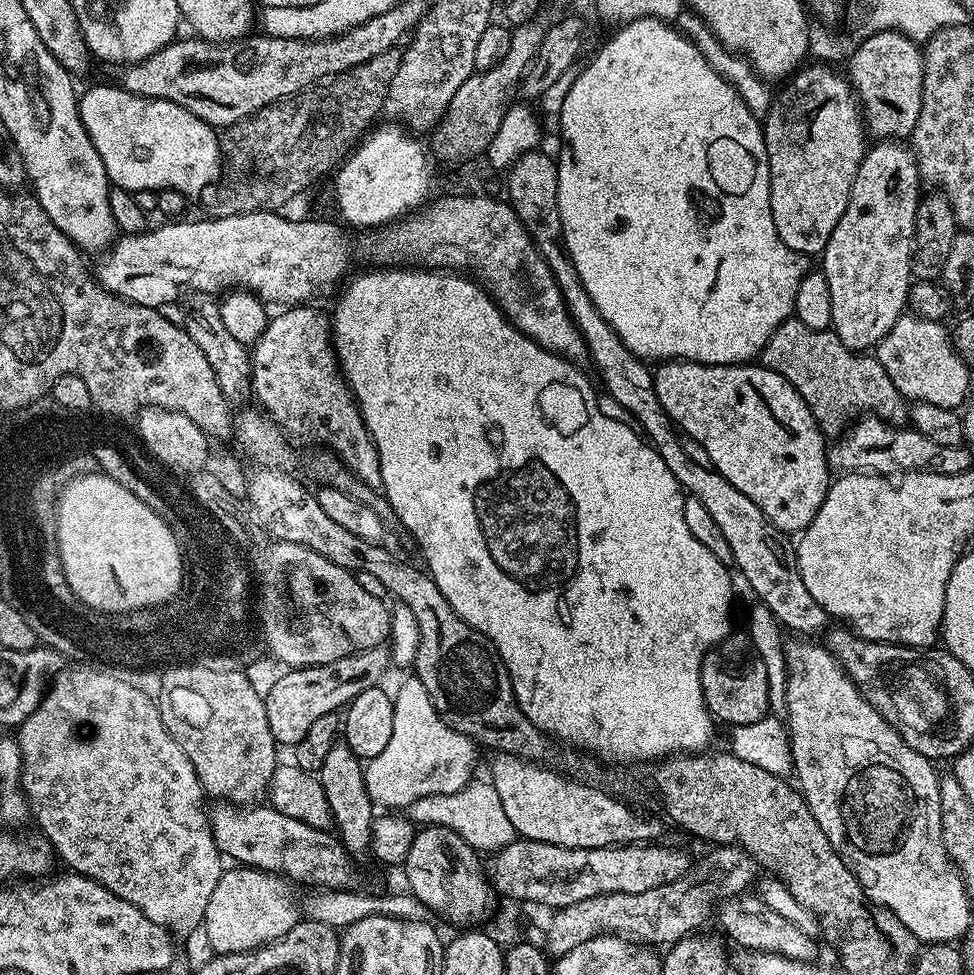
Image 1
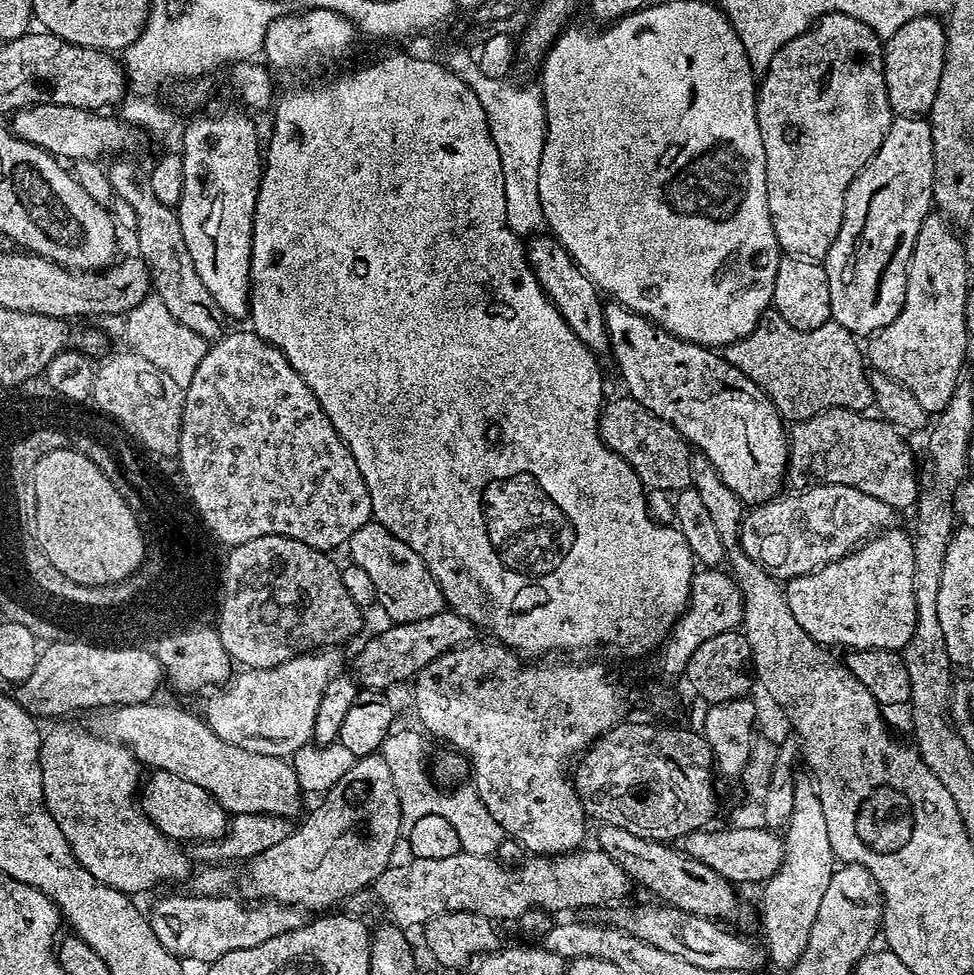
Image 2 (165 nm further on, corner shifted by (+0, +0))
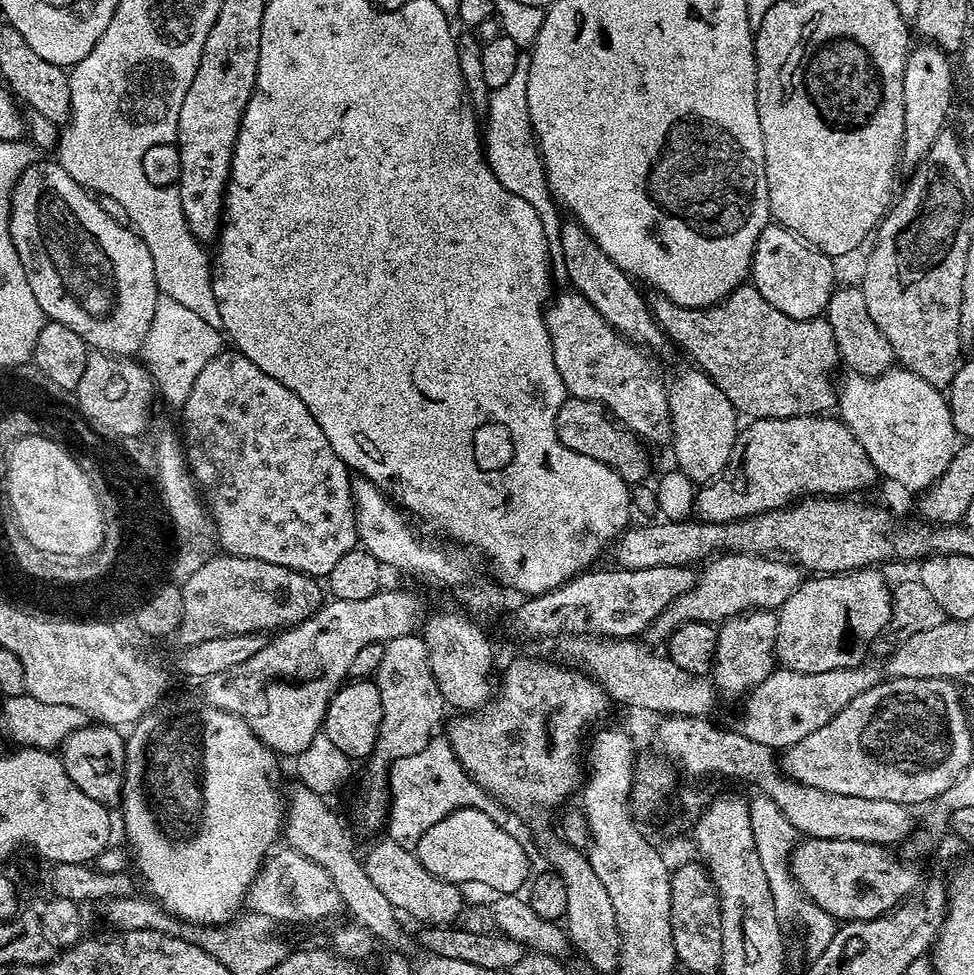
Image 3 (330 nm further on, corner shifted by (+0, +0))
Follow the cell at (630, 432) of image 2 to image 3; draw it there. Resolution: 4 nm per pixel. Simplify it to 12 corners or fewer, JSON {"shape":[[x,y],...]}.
{"shape":[[567,397],[555,433],[630,486],[650,470],[647,447],[595,400]]}

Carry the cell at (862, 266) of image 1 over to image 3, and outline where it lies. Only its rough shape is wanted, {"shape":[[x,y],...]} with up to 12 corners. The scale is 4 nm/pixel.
{"shape":[[927,42],[904,63],[904,145],[917,166],[952,108],[949,53]]}

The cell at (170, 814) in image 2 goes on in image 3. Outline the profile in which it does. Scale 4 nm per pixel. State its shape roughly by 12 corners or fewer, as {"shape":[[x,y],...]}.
{"shape":[[92,722],[58,749],[86,798],[119,801],[125,737]]}

